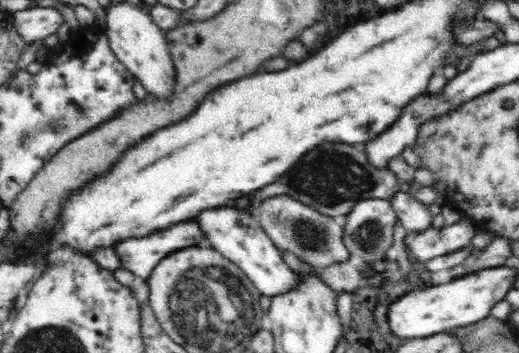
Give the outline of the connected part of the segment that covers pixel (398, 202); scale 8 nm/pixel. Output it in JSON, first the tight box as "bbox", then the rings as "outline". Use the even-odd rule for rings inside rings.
{"bbox":[388,190,433,232],"outline":[[[398,190],[388,201],[396,211],[397,220],[400,220],[407,232],[422,232],[432,226],[433,215],[428,206],[414,195]]]}

